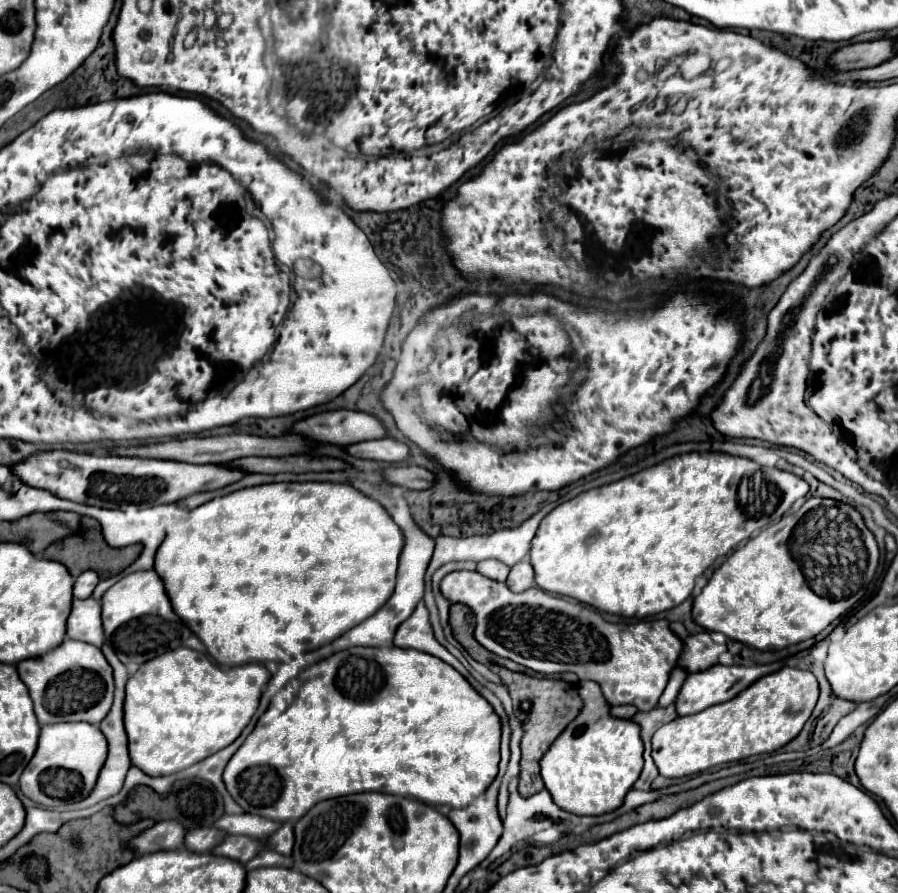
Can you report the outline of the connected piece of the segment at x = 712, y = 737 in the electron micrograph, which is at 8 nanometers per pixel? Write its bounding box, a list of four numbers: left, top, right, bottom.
[652,666,818,778]

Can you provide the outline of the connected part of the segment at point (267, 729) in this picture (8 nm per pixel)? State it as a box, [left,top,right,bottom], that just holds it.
[222,646,500,822]

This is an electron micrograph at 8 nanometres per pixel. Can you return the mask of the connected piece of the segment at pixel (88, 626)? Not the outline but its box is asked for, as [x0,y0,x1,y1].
[68,598,104,648]

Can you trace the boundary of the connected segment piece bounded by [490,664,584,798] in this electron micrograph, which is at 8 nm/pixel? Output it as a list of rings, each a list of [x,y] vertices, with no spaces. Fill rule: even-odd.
[[[492,664],[492,672],[496,672],[502,682],[506,684],[512,704],[514,704],[514,716],[522,722],[522,760],[520,760],[520,786],[518,792],[522,798],[528,798],[540,790],[544,790],[544,782],[540,778],[540,758],[546,754],[548,746],[566,730],[566,726],[578,716],[582,710],[582,698],[578,694],[578,688],[574,684],[566,684],[560,680],[546,680],[546,678],[534,678],[522,672],[510,672],[502,666]]]

